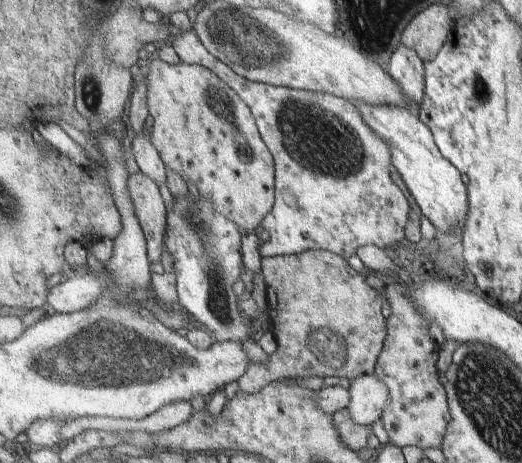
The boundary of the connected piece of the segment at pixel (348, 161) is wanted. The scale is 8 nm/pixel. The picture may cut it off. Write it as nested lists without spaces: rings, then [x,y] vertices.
[[[194,29],[182,32],[175,30],[172,45],[181,57],[181,61],[212,70],[220,76],[221,81],[225,81],[240,94],[250,106],[262,139],[273,153],[276,175],[275,204],[273,212],[266,216],[261,225],[261,229],[266,230],[270,236],[270,240],[259,250],[262,258],[296,255],[312,249],[326,249],[344,258],[350,258],[357,254],[359,248],[368,245],[385,249],[407,241],[406,231],[412,208],[405,192],[392,178],[393,148],[374,132],[353,101],[330,93],[315,93],[246,80],[246,77],[234,72],[228,64],[222,63],[222,60],[213,56],[204,47]]]

